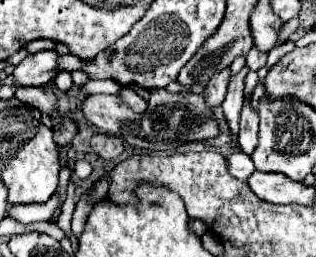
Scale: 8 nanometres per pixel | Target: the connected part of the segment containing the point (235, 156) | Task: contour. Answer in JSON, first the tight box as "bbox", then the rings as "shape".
{"bbox":[226,151,256,181],"shape":[[[234,151],[234,153],[232,153],[230,157],[226,157],[226,159],[228,159],[228,169],[230,169],[230,173],[236,175],[238,179],[242,179],[242,181],[248,181],[250,175],[256,171],[250,155],[246,155],[244,151]]]}

